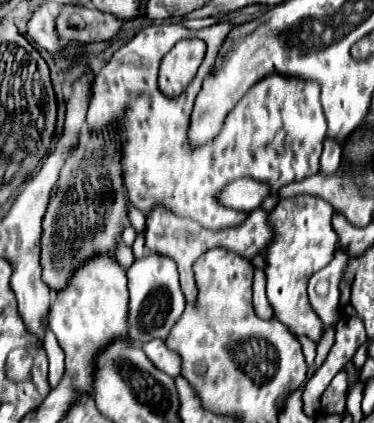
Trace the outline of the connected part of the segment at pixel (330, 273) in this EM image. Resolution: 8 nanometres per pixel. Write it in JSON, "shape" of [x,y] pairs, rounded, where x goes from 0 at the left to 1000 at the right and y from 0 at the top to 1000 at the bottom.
{"shape":[[[898,593],[882,626],[829,655],[829,674],[824,674],[829,721],[856,749],[866,778],[882,768],[898,768],[898,749],[909,749],[904,669],[909,669],[914,641],[920,641],[920,622],[904,622],[904,593]]]}

